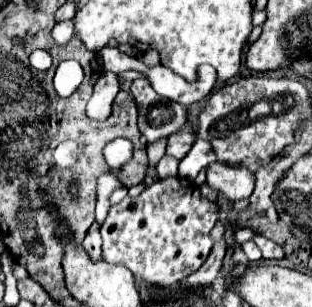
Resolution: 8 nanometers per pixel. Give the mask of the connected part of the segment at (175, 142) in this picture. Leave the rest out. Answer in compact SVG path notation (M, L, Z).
M186 113L186 123L168 137L166 153L176 159L184 159L184 155L192 149L194 141L196 141L196 123L194 119L190 119L190 113Z

